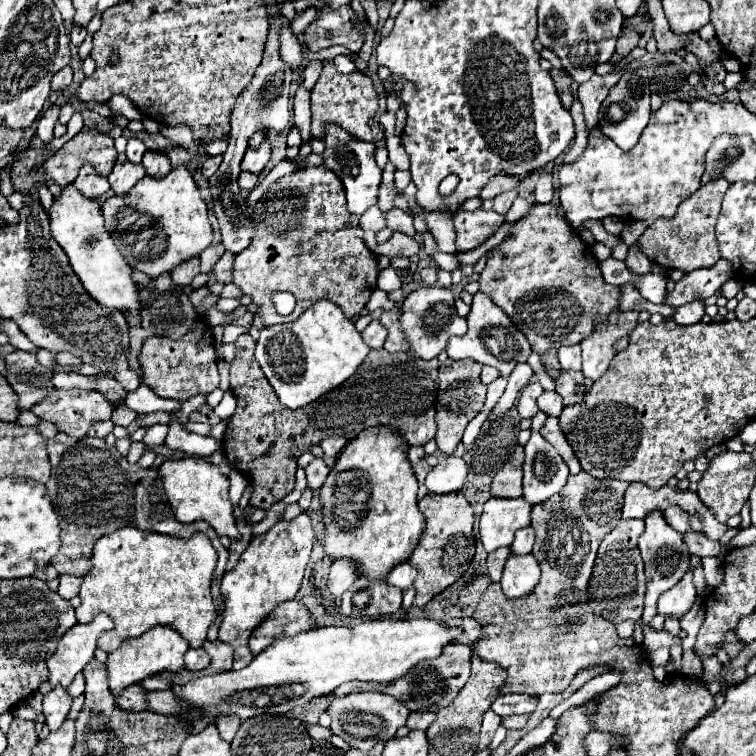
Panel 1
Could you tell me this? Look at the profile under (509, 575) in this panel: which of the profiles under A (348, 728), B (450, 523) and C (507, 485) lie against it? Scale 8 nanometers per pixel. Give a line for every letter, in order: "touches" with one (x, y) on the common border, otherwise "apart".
A: apart
B: apart
C: apart

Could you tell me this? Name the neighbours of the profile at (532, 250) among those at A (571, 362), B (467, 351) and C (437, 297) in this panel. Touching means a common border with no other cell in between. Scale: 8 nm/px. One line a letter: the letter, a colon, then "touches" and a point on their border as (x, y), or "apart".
A: touches (569, 345)
B: touches (508, 317)
C: apart

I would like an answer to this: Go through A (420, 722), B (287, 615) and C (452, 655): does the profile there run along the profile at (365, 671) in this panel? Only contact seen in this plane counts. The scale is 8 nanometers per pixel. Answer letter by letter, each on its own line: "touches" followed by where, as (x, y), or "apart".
A: apart
B: touches (286, 636)
C: touches (400, 677)

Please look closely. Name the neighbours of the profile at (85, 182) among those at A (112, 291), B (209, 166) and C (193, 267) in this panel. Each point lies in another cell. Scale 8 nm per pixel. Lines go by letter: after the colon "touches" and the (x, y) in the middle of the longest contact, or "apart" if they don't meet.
A: touches (81, 192)
B: apart
C: apart

